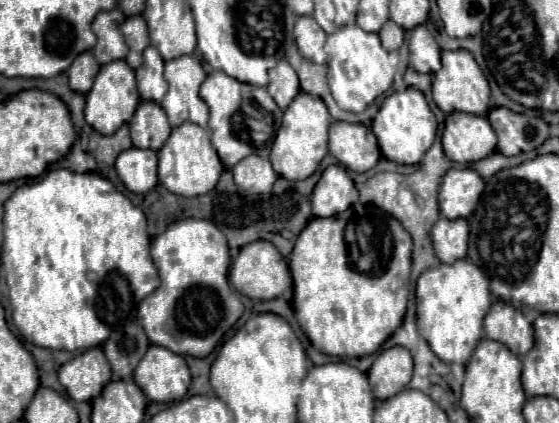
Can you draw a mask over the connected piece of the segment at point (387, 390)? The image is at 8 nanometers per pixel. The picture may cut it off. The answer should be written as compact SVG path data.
M393 346L383 350L367 372L375 398L385 400L401 392L413 376L413 358L407 348Z

